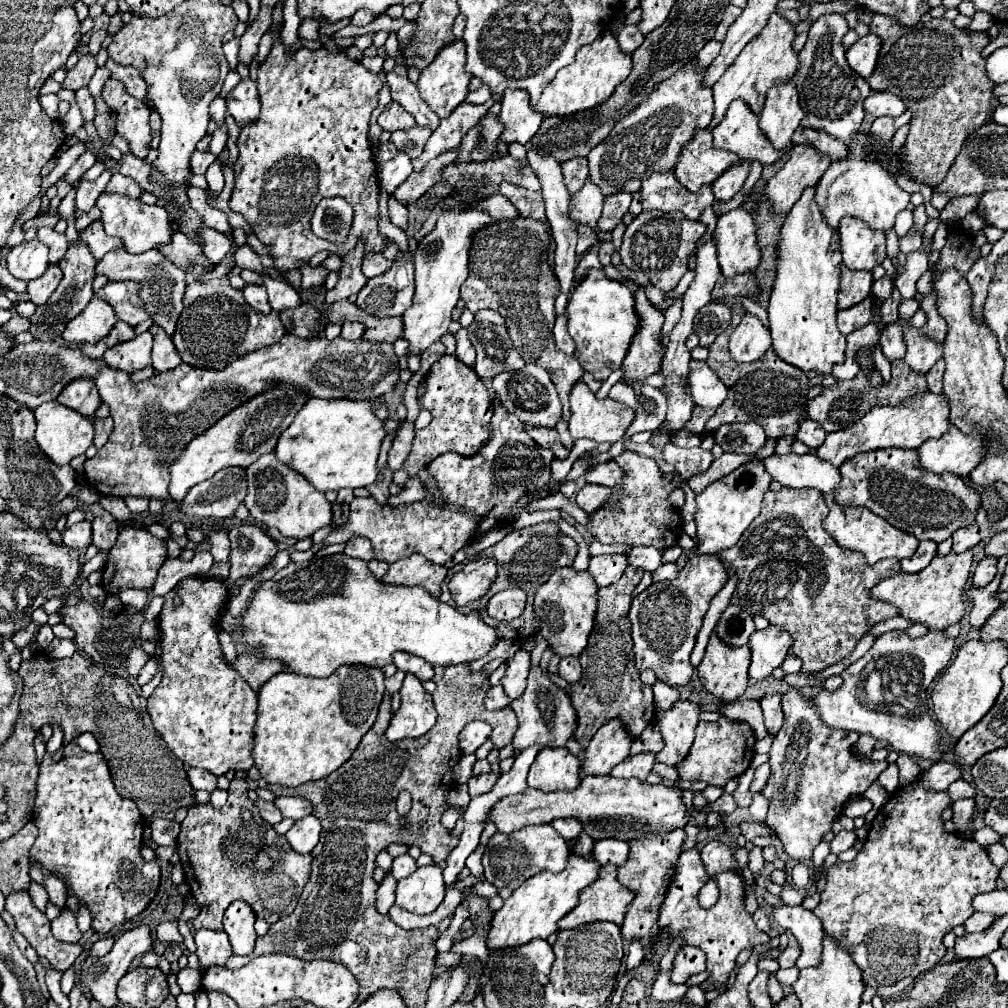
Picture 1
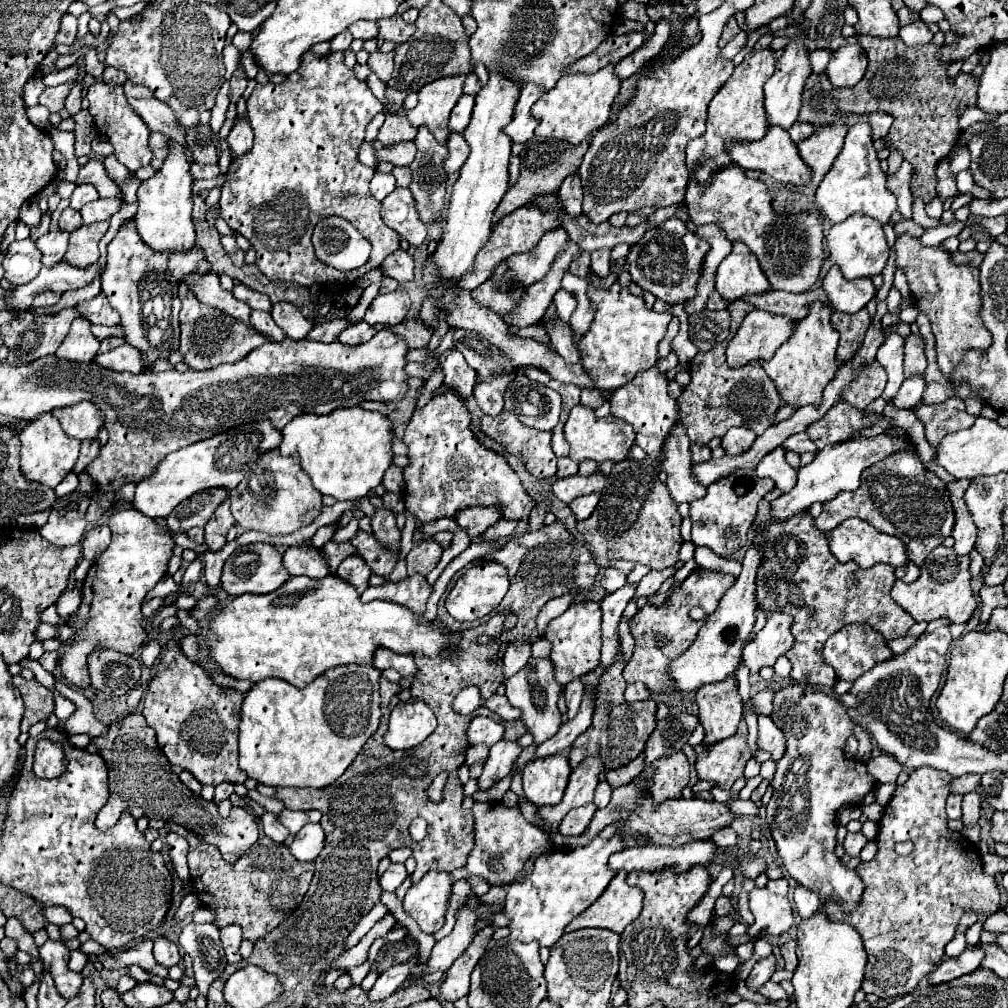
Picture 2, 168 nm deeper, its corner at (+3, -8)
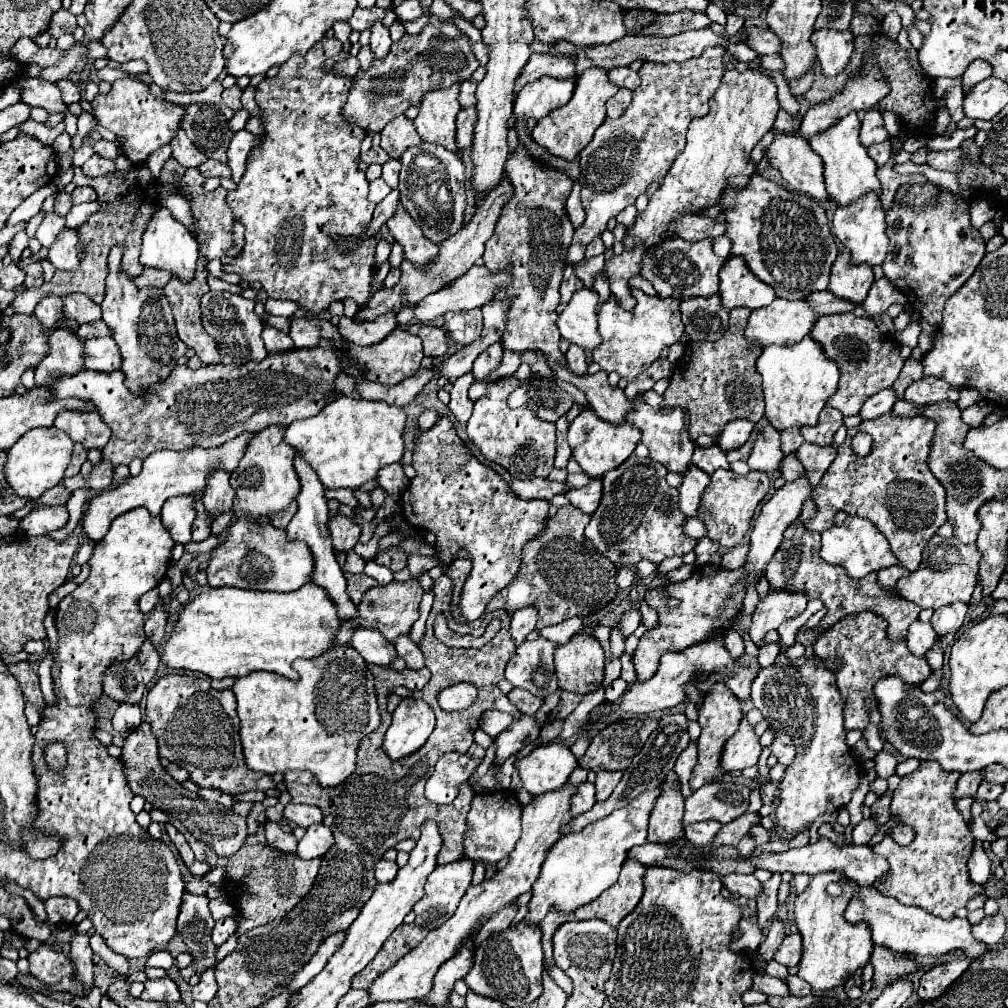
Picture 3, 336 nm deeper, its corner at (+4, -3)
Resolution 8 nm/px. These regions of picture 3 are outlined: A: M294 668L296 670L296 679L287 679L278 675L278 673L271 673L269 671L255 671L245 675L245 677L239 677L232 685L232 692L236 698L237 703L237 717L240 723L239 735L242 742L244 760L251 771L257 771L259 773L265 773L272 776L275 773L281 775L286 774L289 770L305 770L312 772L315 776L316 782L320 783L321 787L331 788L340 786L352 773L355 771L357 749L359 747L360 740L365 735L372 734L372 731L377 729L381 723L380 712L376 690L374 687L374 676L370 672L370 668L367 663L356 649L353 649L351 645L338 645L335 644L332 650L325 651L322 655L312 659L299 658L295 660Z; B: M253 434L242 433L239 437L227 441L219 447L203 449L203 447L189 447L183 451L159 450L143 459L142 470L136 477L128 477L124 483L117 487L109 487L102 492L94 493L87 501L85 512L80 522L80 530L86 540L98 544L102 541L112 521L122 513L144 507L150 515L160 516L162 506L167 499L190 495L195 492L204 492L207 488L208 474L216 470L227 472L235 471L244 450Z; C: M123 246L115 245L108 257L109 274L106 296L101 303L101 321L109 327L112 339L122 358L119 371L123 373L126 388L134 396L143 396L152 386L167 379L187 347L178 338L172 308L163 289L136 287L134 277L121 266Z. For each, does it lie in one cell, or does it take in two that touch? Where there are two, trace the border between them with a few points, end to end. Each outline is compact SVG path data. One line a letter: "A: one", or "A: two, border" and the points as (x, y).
A: one
B: one
C: one

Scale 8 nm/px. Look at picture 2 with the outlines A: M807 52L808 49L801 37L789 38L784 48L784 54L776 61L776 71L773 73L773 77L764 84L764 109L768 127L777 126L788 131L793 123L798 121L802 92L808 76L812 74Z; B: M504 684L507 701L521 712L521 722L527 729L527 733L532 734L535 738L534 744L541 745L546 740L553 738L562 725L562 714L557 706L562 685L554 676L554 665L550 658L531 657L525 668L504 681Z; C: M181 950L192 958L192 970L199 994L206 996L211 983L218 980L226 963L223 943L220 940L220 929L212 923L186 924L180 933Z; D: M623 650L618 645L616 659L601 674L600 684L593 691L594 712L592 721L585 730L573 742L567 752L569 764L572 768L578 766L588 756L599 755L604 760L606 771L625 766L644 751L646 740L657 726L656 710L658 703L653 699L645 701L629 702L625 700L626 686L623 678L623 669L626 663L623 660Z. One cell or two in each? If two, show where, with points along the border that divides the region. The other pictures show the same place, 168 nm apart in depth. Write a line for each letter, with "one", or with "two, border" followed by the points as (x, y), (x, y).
A: one
B: one
C: one
D: one

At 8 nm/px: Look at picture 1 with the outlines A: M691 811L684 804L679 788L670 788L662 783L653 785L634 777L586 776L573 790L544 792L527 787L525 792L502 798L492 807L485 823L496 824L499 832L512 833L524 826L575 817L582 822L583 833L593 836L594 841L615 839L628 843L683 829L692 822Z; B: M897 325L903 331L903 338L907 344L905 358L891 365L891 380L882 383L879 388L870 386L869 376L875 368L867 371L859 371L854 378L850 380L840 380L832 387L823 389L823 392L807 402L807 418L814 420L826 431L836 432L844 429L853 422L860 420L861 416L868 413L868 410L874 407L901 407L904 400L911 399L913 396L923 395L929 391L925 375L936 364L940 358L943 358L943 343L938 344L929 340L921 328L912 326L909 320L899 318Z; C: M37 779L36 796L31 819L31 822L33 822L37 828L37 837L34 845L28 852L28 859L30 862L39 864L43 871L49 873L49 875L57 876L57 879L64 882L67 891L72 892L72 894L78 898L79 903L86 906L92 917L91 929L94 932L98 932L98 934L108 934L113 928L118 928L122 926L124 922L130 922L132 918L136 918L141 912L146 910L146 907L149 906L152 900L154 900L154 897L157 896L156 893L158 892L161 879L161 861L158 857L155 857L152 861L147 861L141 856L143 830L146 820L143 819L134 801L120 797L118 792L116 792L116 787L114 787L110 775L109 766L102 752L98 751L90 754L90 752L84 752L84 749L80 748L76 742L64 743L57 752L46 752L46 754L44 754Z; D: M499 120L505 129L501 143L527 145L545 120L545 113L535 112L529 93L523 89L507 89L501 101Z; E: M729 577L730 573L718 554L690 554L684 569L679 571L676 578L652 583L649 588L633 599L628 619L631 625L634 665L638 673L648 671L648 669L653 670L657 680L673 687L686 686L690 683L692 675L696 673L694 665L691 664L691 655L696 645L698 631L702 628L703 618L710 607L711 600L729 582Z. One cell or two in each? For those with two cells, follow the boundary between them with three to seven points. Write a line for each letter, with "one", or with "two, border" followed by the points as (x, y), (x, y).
A: one
B: two, border (902, 361), (914, 371), (924, 375)
C: one
D: one
E: one

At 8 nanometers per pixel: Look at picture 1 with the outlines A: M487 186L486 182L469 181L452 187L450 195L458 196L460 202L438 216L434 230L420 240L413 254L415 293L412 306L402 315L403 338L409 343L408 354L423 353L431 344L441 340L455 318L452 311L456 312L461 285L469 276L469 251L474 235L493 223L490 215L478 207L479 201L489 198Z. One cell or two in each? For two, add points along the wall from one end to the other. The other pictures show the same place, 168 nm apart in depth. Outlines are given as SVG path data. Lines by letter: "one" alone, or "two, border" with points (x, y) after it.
A: one

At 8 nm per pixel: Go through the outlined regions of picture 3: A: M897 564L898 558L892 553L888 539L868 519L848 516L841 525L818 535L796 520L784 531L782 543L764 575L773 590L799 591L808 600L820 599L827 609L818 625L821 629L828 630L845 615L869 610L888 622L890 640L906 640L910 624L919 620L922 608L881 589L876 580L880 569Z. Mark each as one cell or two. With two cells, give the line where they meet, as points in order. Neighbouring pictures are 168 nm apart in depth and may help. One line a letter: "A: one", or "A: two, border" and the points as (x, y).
A: two, border (821, 534), (819, 554), (826, 561), (838, 564), (852, 578), (876, 572)

